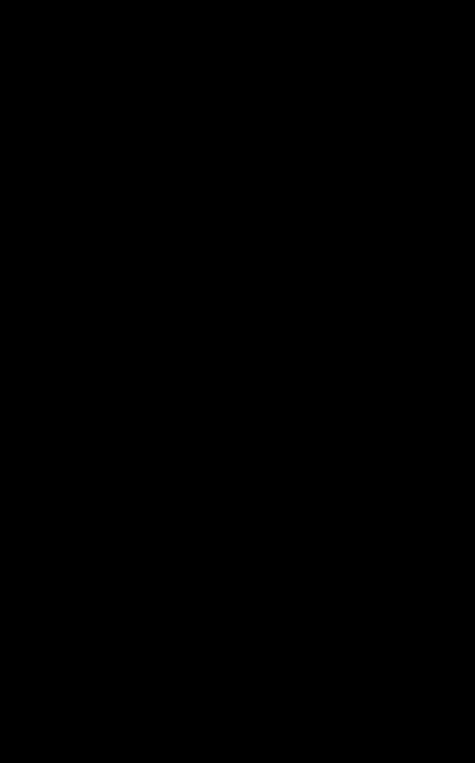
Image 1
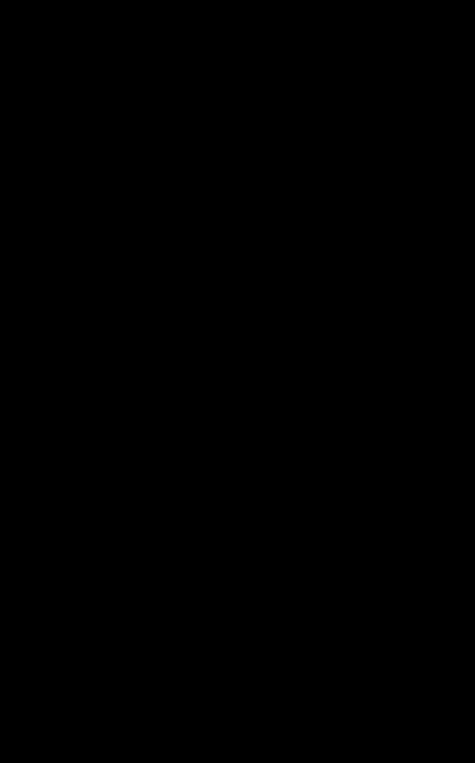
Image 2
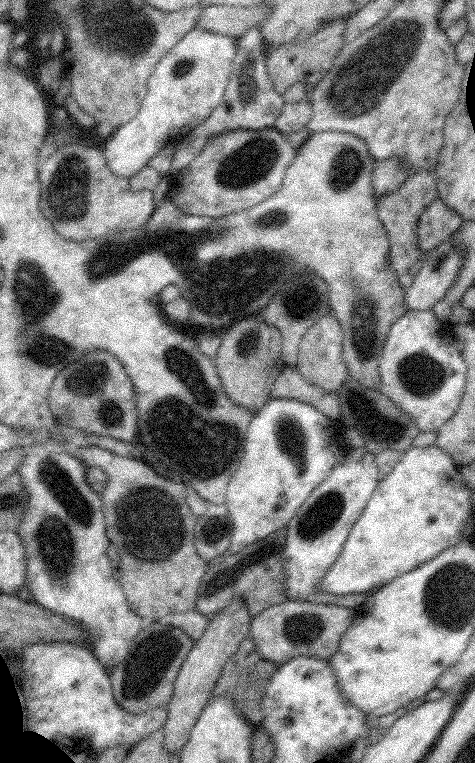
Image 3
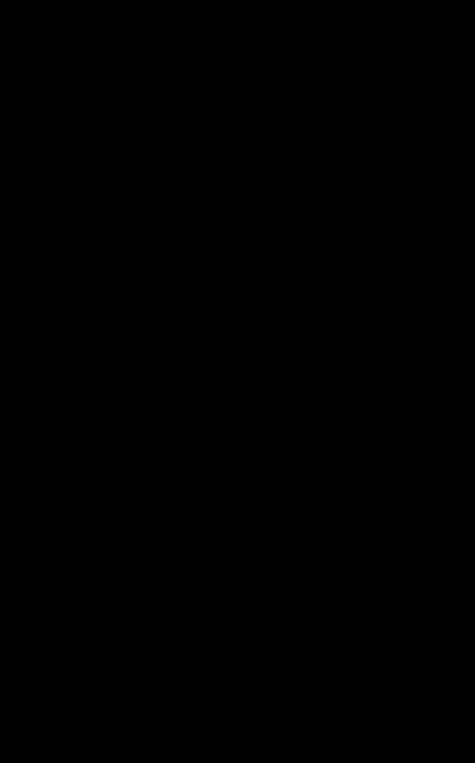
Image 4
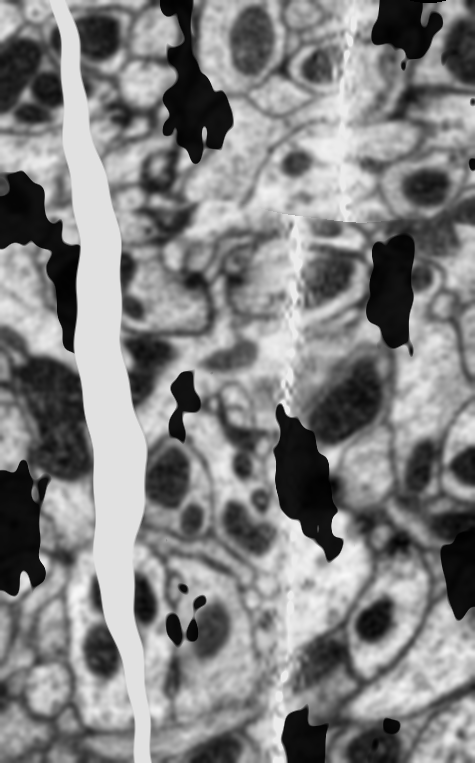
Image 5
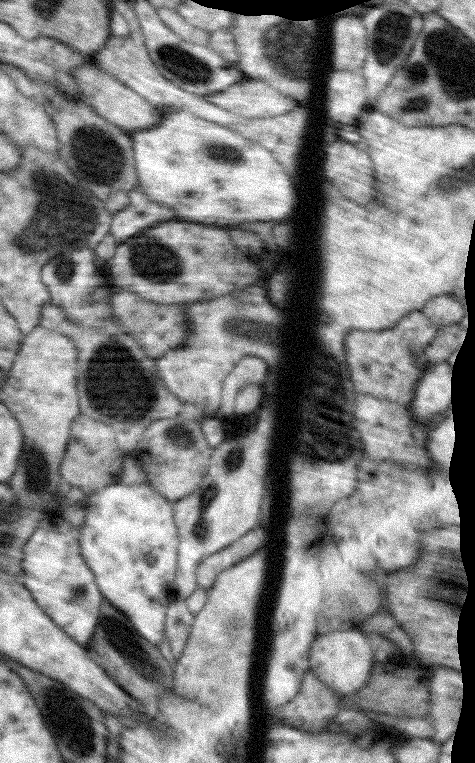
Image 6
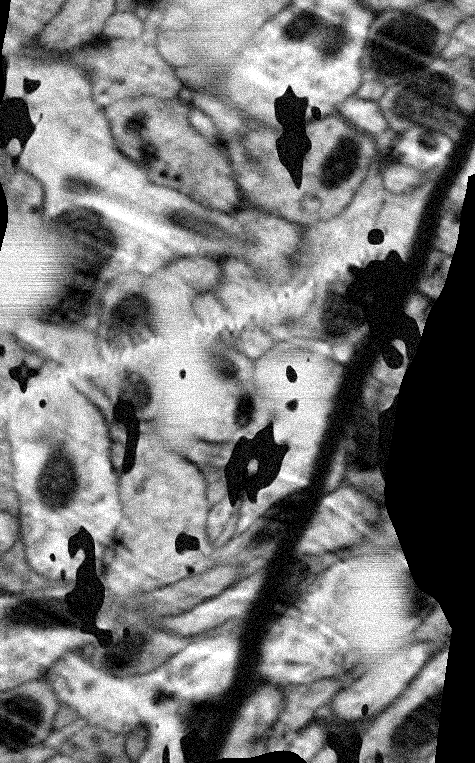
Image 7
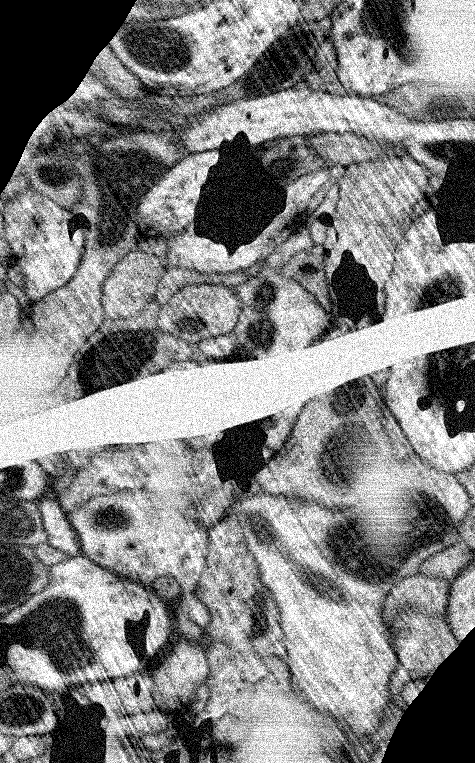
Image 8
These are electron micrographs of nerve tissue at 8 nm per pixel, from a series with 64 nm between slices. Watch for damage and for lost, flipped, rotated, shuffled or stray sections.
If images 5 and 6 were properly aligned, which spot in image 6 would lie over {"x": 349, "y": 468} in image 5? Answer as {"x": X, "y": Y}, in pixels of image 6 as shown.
{"x": 106, "y": 449}

